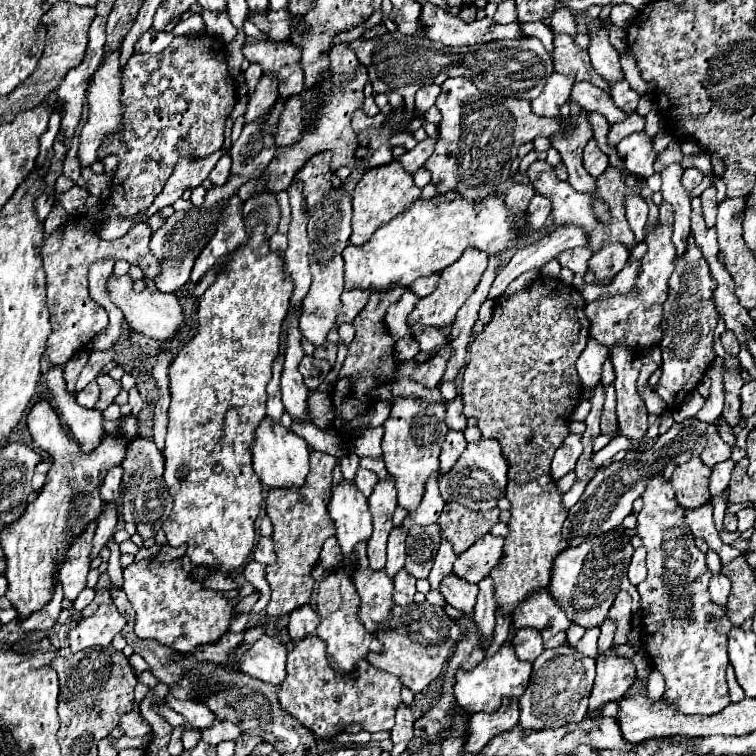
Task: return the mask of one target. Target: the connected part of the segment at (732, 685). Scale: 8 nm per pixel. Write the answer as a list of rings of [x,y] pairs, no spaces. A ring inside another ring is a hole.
[[[731,665],[728,666],[726,673],[731,702],[738,703],[745,698],[744,691],[737,682],[734,669]]]

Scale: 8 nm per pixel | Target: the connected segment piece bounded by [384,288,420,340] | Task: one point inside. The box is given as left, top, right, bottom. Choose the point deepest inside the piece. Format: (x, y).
(396, 316)

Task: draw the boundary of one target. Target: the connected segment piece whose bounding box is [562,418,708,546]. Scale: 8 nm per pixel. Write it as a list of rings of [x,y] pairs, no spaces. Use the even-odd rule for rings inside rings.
[[[688,418],[684,424],[674,424],[666,434],[660,434],[654,446],[648,450],[628,450],[620,462],[612,462],[608,468],[600,468],[594,480],[588,482],[582,498],[568,510],[568,518],[562,526],[562,536],[570,542],[570,546],[580,546],[582,542],[614,530],[622,524],[622,520],[632,512],[634,500],[638,500],[644,490],[646,482],[662,472],[668,464],[680,466],[688,462],[692,456],[700,456],[706,448],[708,424],[698,418]]]

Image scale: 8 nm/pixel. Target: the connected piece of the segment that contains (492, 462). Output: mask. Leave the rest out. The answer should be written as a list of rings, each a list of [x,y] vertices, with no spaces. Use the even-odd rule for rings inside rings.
[[[480,440],[468,444],[464,454],[452,466],[450,472],[440,476],[438,486],[446,502],[458,502],[474,512],[484,512],[496,508],[498,500],[504,496],[508,484],[508,460],[502,456],[502,446],[498,440]]]

